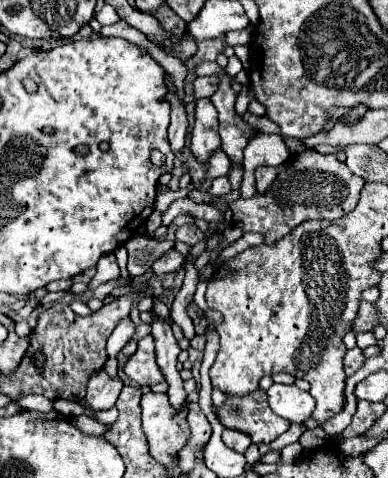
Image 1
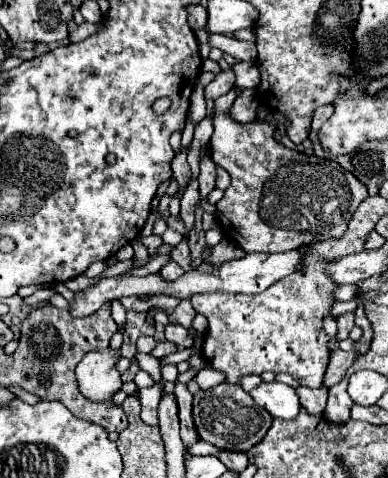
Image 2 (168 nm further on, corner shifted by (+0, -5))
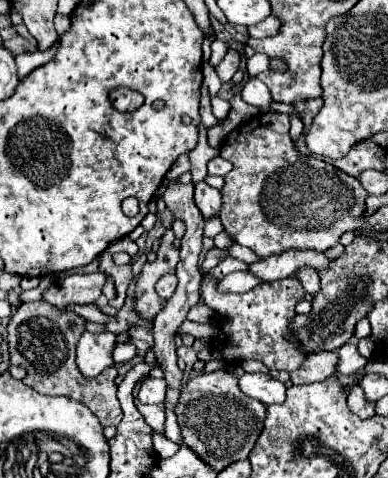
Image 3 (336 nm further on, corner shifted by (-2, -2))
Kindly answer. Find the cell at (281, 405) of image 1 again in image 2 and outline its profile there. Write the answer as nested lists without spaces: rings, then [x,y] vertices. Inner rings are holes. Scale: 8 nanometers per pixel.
[[[278,381],[262,383],[256,389],[252,389],[250,395],[260,407],[264,407],[272,417],[278,417],[278,419],[290,421],[302,409],[296,391]]]

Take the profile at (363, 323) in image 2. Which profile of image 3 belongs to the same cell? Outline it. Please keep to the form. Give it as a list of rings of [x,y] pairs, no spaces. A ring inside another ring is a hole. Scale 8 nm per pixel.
[[[318,352],[318,354],[308,354],[306,364],[302,368],[290,372],[292,384],[310,384],[310,382],[320,382],[328,376],[332,376],[336,370],[338,354],[336,352]]]

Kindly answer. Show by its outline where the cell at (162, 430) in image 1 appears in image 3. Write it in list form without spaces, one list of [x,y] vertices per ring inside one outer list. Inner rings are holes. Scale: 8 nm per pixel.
[[[146,378],[138,388],[138,400],[142,404],[162,404],[166,394],[166,380]]]

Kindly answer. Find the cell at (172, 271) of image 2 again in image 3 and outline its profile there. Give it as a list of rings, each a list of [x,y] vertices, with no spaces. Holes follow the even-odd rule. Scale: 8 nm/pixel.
[[[166,274],[166,276],[162,276],[158,282],[156,282],[156,294],[160,296],[160,298],[170,298],[172,294],[174,294],[174,288],[176,288],[176,276],[174,274]]]

